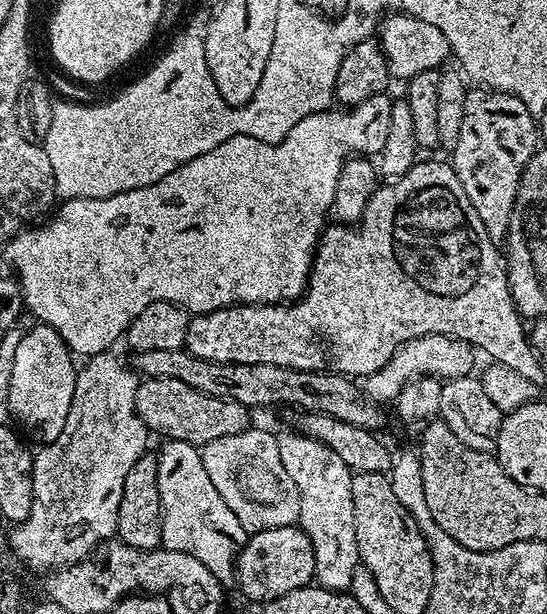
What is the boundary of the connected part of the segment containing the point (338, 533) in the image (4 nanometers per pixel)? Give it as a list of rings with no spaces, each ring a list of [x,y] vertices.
[[[296,429],[280,431],[277,434],[277,443],[279,444],[279,460],[283,460],[283,468],[287,468],[291,480],[295,480],[299,488],[297,522],[302,532],[311,540],[311,548],[315,552],[313,577],[316,585],[328,590],[349,592],[351,591],[351,576],[355,576],[355,568],[361,561],[355,540],[355,504],[351,500],[351,480],[354,472],[327,444],[320,443],[309,435],[298,433]]]

